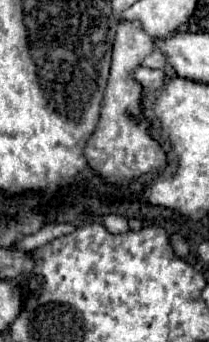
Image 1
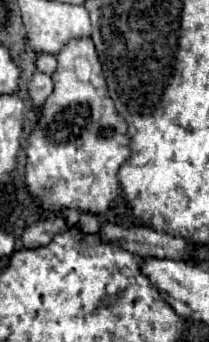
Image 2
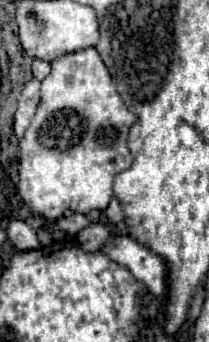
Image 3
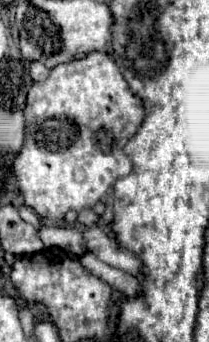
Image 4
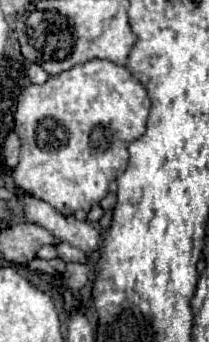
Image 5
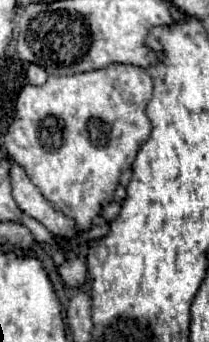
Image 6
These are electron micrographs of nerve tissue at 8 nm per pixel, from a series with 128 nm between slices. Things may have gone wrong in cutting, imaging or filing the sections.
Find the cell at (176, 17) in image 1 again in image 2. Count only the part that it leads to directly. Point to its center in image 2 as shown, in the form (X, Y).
(50, 26)

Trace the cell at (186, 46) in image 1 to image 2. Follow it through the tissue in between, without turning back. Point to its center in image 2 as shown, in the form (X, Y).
(0, 76)

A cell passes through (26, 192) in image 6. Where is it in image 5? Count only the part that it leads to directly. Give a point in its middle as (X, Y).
(81, 235)

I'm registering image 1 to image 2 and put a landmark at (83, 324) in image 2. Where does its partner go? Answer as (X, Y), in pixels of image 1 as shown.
(125, 324)

